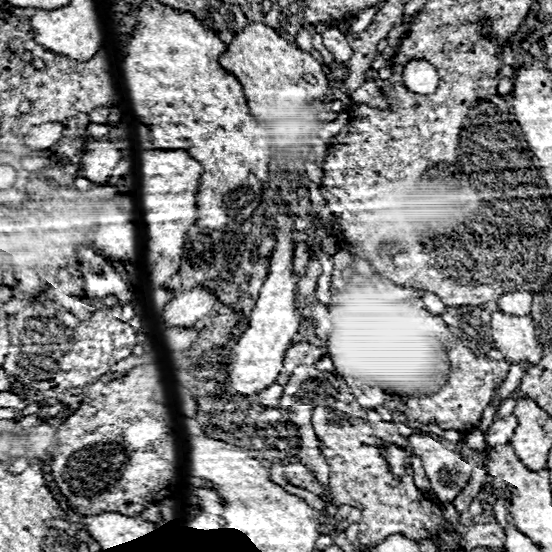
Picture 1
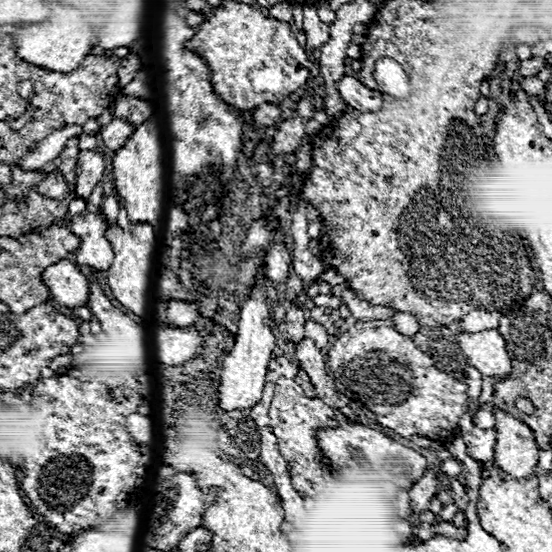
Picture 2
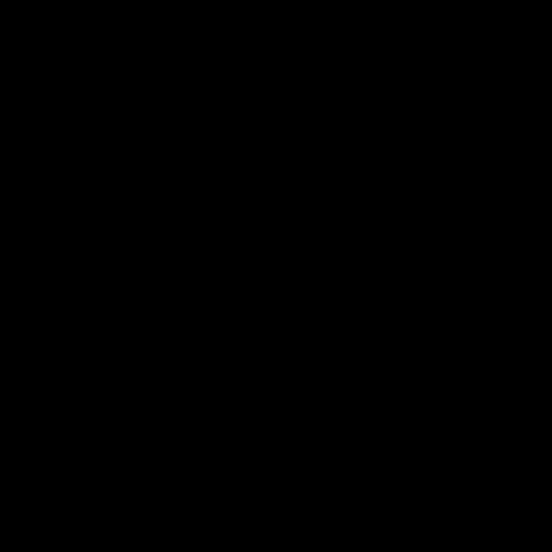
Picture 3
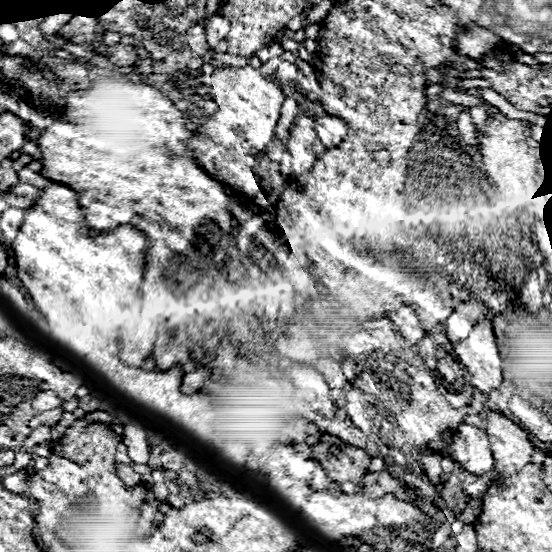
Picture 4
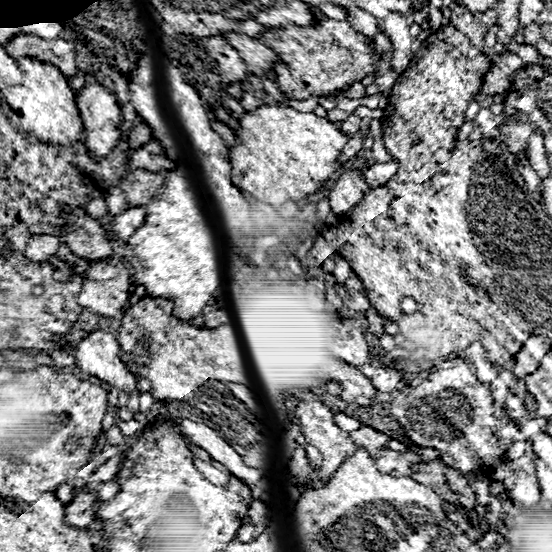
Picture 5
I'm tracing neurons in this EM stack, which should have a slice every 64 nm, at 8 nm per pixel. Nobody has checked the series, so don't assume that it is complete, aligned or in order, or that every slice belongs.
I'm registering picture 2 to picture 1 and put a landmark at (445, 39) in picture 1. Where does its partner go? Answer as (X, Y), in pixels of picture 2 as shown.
(415, 46)

